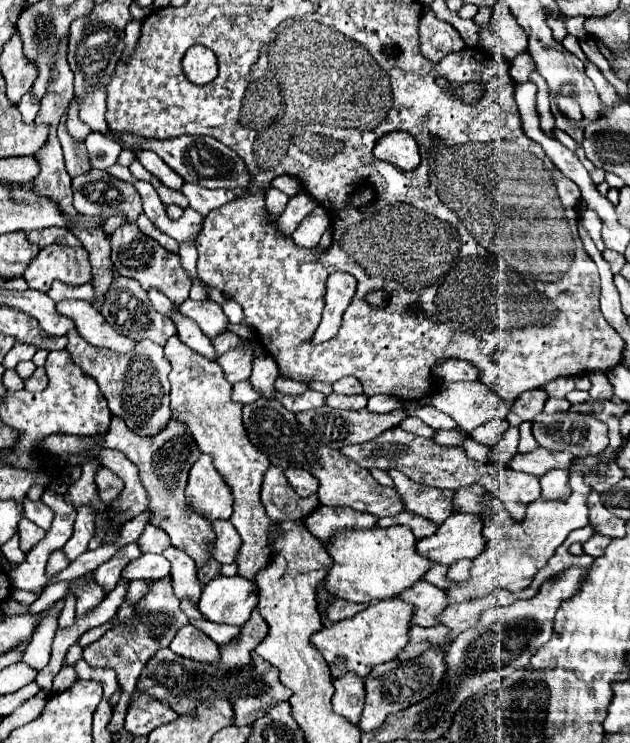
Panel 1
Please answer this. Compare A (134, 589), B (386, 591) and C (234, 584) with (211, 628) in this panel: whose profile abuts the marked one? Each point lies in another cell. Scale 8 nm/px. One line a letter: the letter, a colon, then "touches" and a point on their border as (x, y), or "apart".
A: apart
B: apart
C: touches (220, 623)

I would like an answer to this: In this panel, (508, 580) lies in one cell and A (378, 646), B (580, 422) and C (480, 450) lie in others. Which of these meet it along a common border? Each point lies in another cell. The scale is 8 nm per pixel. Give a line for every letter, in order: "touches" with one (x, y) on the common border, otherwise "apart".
A: apart
B: touches (587, 456)
C: apart

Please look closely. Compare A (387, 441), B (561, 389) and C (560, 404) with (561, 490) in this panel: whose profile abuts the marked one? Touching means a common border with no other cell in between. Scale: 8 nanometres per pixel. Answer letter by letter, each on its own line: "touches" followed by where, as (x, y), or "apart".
A: touches (540, 487)
B: apart
C: apart

